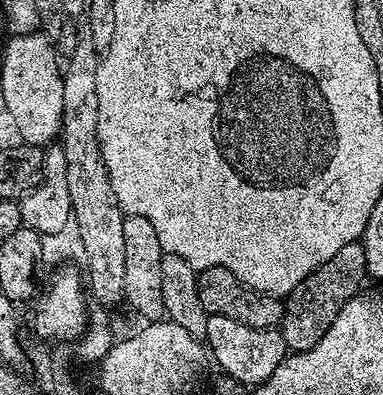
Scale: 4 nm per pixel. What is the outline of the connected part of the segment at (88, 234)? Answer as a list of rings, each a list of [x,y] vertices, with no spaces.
[[[84,35],[77,46],[67,54],[68,62],[62,65],[62,127],[58,138],[59,148],[66,155],[66,183],[70,187],[74,229],[80,236],[80,249],[88,264],[86,289],[91,300],[100,305],[116,305],[124,301],[125,284],[125,232],[124,208],[114,195],[106,163],[102,159],[98,123],[102,120],[102,77],[100,81],[101,54],[94,47],[92,38]]]

